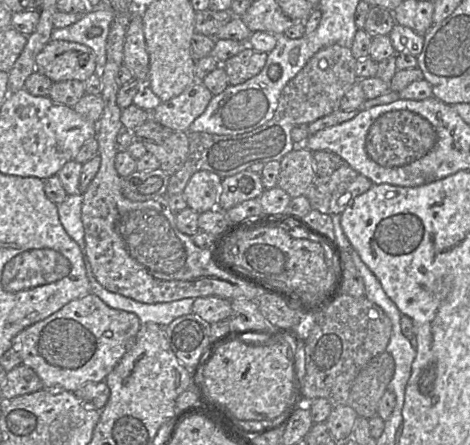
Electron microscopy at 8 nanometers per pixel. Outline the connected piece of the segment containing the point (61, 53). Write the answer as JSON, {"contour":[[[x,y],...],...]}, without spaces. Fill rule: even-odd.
{"contour":[[[50,40],[36,57],[36,71],[52,82],[84,82],[96,72],[96,56],[86,45],[67,40]]]}

